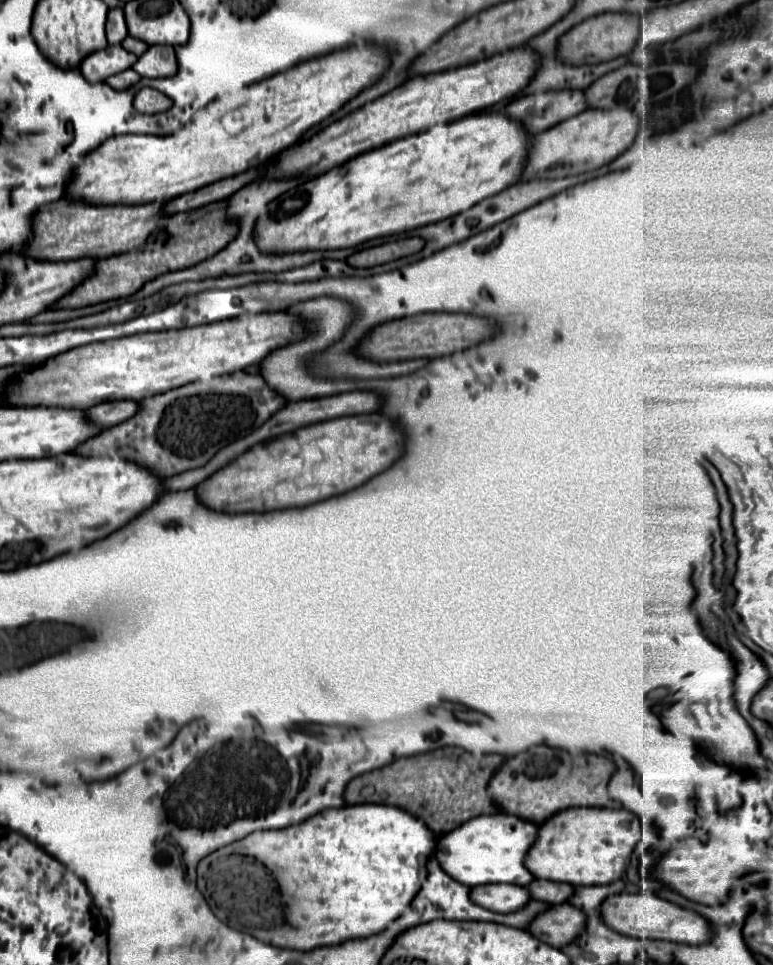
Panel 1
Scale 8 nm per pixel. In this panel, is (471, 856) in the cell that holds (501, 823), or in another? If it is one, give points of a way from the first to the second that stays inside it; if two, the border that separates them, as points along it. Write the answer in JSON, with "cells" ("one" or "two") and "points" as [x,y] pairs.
{"cells":"one","points":[[491,857]]}

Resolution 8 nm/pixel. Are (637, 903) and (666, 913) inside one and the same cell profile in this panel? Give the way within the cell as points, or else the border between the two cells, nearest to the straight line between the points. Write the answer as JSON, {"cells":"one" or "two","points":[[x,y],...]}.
{"cells":"one","points":[[664,909]]}

